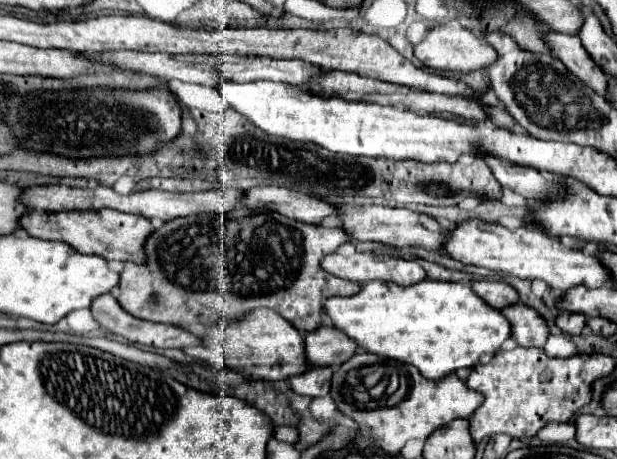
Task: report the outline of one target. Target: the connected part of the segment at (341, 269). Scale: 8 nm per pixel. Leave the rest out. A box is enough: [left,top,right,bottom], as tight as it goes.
[323,253,427,285]

